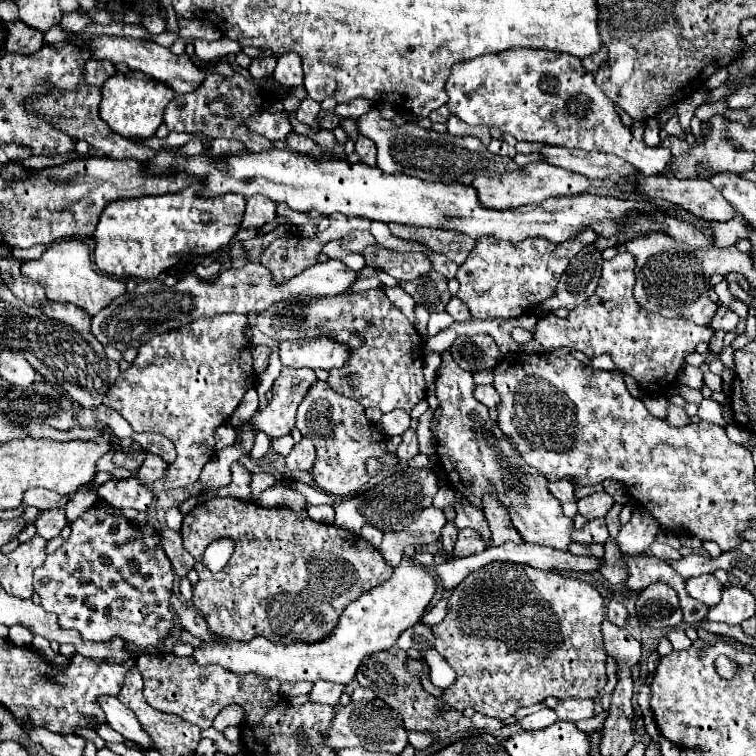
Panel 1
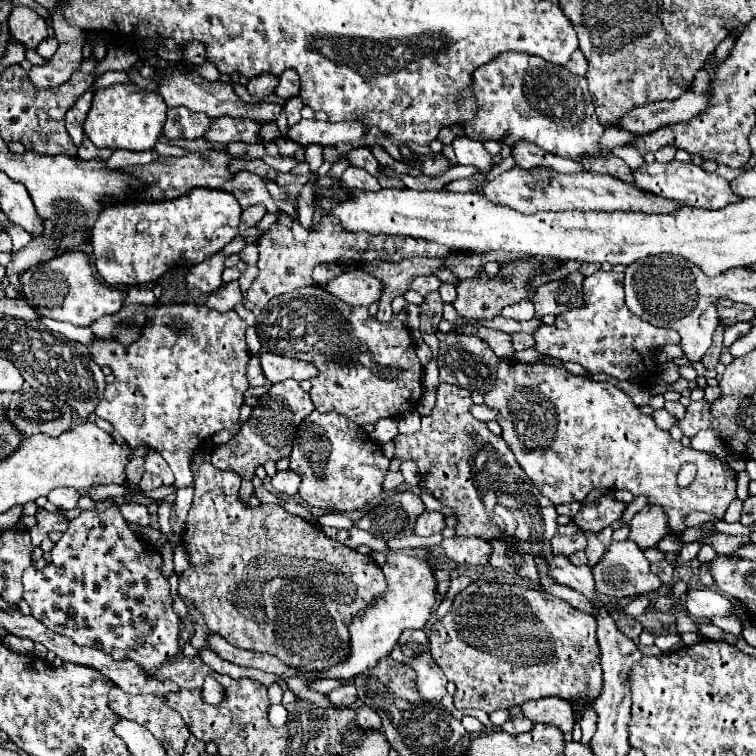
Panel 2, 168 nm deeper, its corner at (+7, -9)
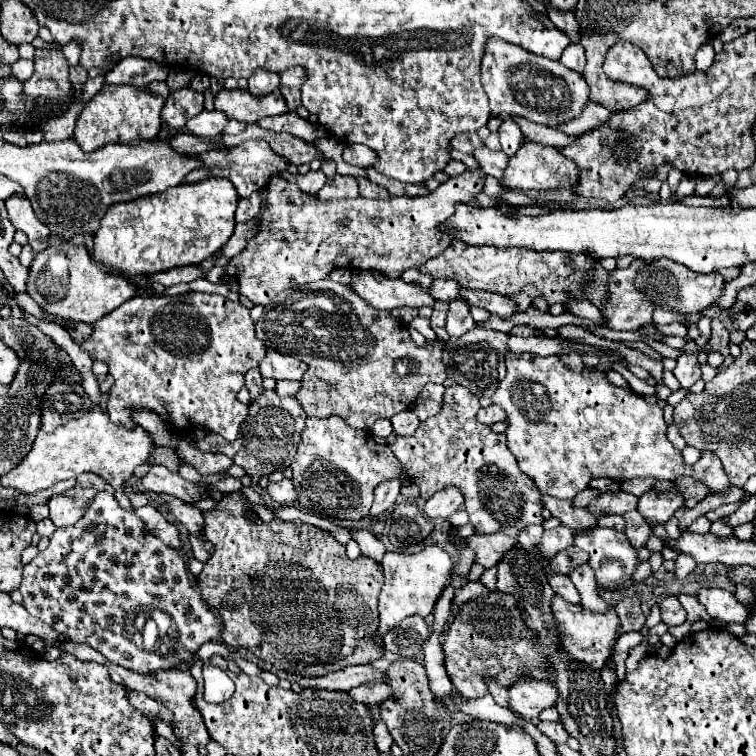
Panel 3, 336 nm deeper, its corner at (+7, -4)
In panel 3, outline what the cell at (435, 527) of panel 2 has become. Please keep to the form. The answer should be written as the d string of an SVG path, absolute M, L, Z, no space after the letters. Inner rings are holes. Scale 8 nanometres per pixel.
M446 488L446 490L440 490L432 498L426 500L424 512L432 520L438 520L438 518L440 520L448 520L460 508L462 502L464 502L464 498L462 498L460 490Z

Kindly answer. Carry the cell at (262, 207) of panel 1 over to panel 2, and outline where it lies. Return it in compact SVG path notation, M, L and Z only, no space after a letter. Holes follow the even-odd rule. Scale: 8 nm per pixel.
M252 205L252 207L246 207L244 211L242 211L242 217L240 217L240 233L242 231L246 231L248 227L254 227L262 217L264 217L264 213L266 213L266 207L264 205Z

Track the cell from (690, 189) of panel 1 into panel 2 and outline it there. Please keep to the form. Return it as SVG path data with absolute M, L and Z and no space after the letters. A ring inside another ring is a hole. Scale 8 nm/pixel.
M512 167L510 171L498 175L494 181L484 185L484 195L496 203L512 207L520 213L532 215L538 211L644 211L644 213L668 213L682 207L680 201L662 199L652 193L642 193L640 189L612 177L600 173L580 171L578 175L566 175L558 171L550 171L548 167L532 167L530 171L522 167Z

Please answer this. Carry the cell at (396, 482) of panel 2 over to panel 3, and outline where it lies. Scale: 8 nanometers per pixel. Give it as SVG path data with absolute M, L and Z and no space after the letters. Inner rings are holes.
M388 480L388 482L380 482L378 488L374 490L374 504L370 510L370 516L378 516L382 514L386 508L394 506L394 502L400 496L400 480Z

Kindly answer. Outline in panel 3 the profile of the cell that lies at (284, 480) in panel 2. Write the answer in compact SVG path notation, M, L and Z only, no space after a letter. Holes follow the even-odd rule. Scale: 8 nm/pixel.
M284 478L282 482L270 482L266 492L276 506L286 506L296 500L296 490L294 490L294 484L290 478Z

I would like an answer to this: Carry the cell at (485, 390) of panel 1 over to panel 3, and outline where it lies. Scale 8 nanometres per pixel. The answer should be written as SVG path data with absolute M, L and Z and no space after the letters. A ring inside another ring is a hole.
M492 404L488 408L480 408L478 410L478 420L482 424L486 424L486 426L490 426L494 422L502 422L504 420L504 410L500 406L496 406L496 404Z

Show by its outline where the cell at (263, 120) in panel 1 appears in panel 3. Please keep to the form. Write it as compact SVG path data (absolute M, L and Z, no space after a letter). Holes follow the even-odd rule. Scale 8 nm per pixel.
M202 110L202 114L194 116L188 124L186 124L186 130L190 134L196 134L200 138L216 138L222 134L224 126L228 122L228 116L218 112L218 110Z

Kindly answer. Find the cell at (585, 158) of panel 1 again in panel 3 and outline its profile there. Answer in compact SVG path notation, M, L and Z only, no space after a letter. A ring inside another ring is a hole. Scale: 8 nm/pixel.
M504 120L500 130L498 130L498 136L500 136L502 150L506 152L508 158L512 158L524 144L524 134L514 120Z

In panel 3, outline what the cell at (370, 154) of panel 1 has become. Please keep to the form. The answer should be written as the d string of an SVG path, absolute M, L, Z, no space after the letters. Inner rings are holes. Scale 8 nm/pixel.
M356 178L356 180L358 180L358 186L360 186L360 194L366 196L366 198L388 198L390 196L386 188L374 184L368 178Z

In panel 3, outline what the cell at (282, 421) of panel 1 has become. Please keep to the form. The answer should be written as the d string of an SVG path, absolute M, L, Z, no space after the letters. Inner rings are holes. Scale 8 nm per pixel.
M272 390L262 392L254 402L250 402L248 418L240 426L240 438L232 444L222 440L218 434L210 434L198 440L198 448L206 452L220 452L242 466L248 476L268 476L274 470L284 470L292 464L300 432L306 424L306 414L294 398L278 398Z

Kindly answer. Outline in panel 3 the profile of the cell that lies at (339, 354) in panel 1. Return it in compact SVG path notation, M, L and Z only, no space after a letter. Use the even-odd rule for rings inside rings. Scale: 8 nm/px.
M268 350L258 368L264 378L274 380L302 380L304 372L308 370L302 360L288 354L280 354L276 350Z

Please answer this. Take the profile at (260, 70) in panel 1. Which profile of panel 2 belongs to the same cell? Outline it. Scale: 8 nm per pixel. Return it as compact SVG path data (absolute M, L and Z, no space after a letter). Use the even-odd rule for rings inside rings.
M266 73L266 75L256 75L254 79L250 79L250 83L248 83L246 89L248 89L250 95L254 95L258 99L264 99L264 97L268 97L268 95L274 93L276 85L278 85L278 77Z

